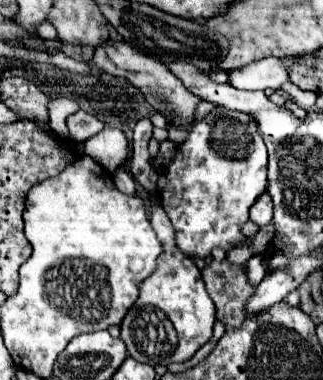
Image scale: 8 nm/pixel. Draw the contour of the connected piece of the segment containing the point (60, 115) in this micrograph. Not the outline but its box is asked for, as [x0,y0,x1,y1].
[50,98,78,138]

